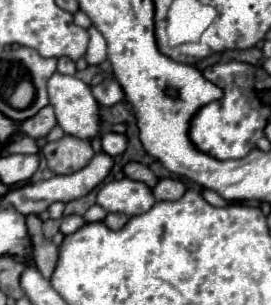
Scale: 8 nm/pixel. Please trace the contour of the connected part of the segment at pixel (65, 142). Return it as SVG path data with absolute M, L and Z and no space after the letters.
M64 136L56 142L48 142L42 148L42 152L48 162L48 168L54 174L62 174L62 176L82 170L94 156L90 142L76 136Z

